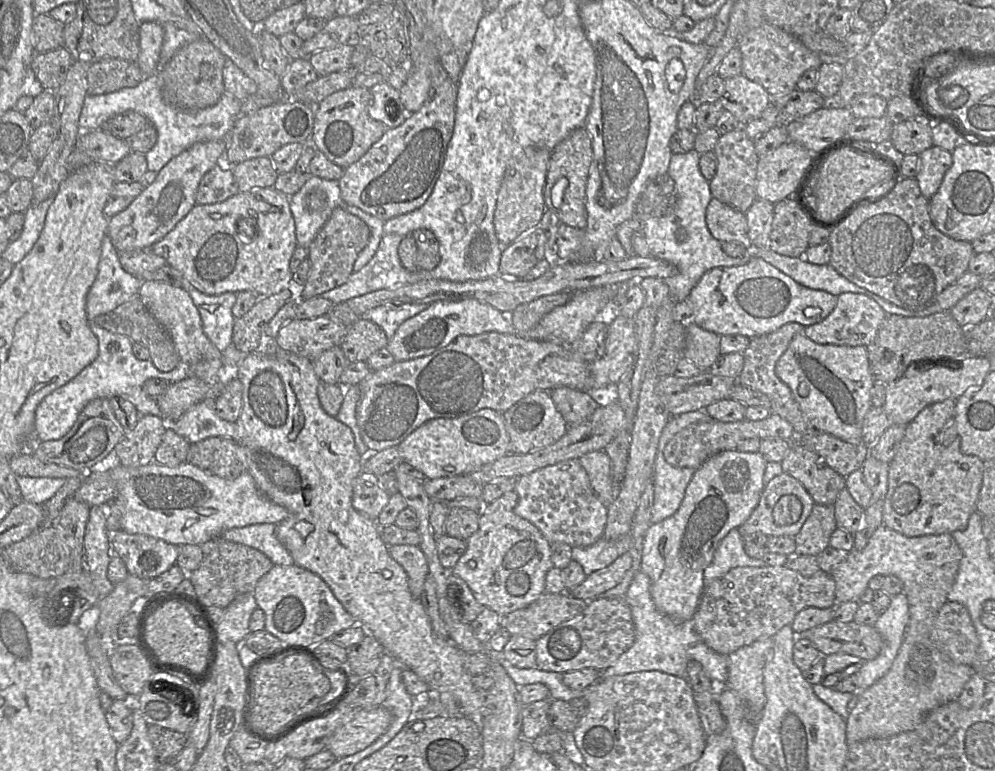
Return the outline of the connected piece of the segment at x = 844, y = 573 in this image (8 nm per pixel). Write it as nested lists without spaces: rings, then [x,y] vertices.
[[[879,526],[865,548],[851,550],[830,573],[836,583],[837,604],[859,601],[876,575],[896,576],[903,582],[903,593],[909,603],[910,618],[904,639],[889,671],[872,686],[859,694],[855,708],[846,721],[847,746],[867,739],[888,738],[916,728],[934,708],[957,700],[964,685],[975,673],[975,667],[958,664],[947,657],[930,639],[930,630],[940,608],[948,601],[948,594],[956,580],[962,552],[950,533],[908,537],[888,527]]]

